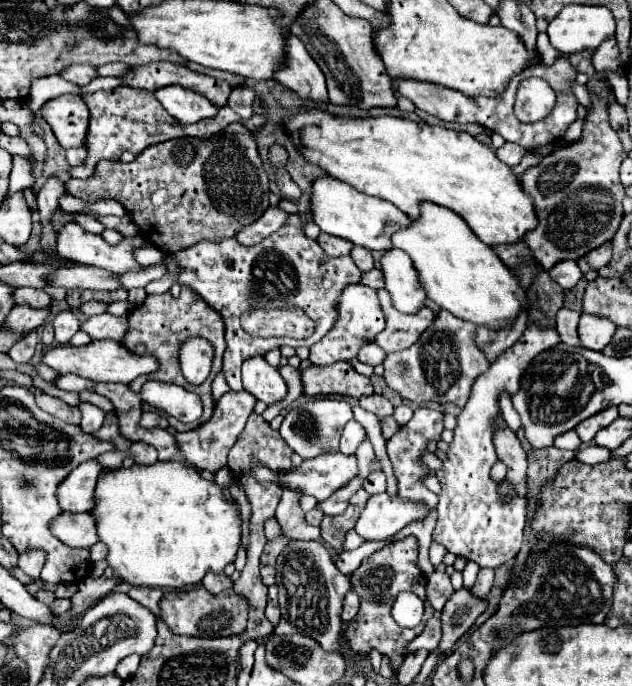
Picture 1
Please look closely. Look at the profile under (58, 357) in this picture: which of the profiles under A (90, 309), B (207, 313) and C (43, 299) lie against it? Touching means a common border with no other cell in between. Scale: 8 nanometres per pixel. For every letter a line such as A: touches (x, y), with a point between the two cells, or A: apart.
A: apart
B: touches (140, 355)
C: apart

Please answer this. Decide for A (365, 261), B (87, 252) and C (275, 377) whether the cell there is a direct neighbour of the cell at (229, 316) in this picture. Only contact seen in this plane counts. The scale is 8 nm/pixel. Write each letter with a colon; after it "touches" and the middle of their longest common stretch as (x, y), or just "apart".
A: touches (355, 263)
B: touches (128, 271)
C: touches (241, 370)

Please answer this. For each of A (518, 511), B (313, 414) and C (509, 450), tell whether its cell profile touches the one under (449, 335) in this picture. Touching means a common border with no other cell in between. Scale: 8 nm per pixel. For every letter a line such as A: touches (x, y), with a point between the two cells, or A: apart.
A: touches (473, 382)
B: apart
C: apart

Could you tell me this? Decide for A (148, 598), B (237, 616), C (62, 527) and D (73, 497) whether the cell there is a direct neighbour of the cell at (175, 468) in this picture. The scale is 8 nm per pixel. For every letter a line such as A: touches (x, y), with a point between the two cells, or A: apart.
A: touches (149, 586)
B: touches (183, 588)
C: touches (94, 525)
D: touches (95, 489)

